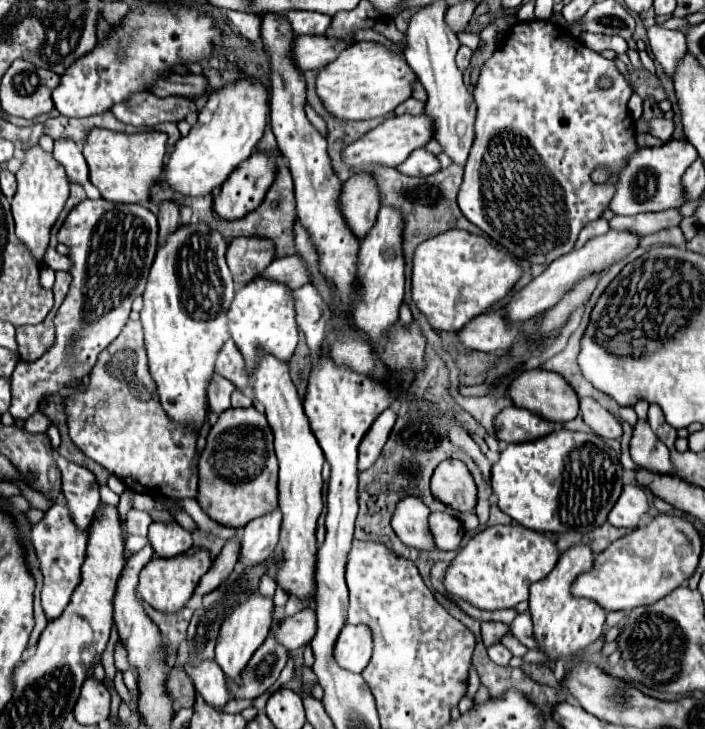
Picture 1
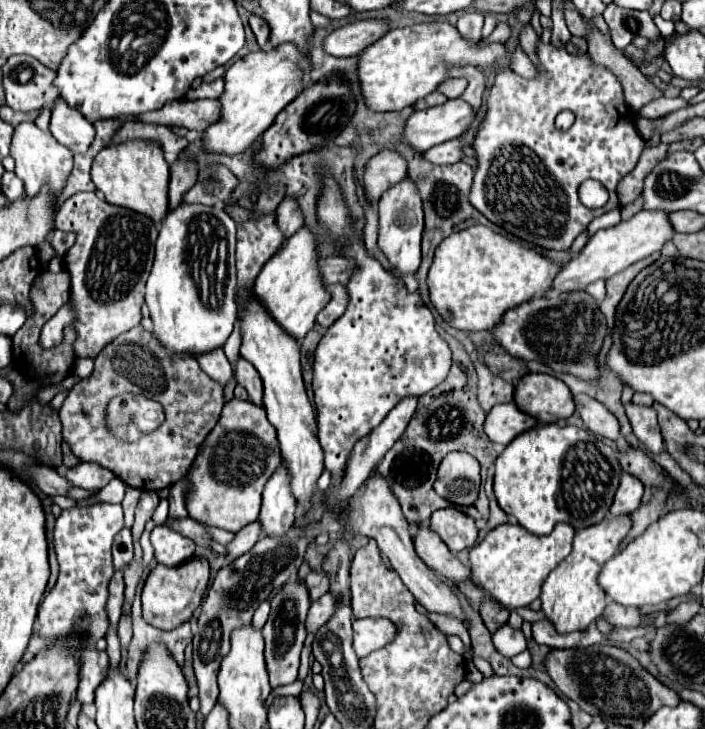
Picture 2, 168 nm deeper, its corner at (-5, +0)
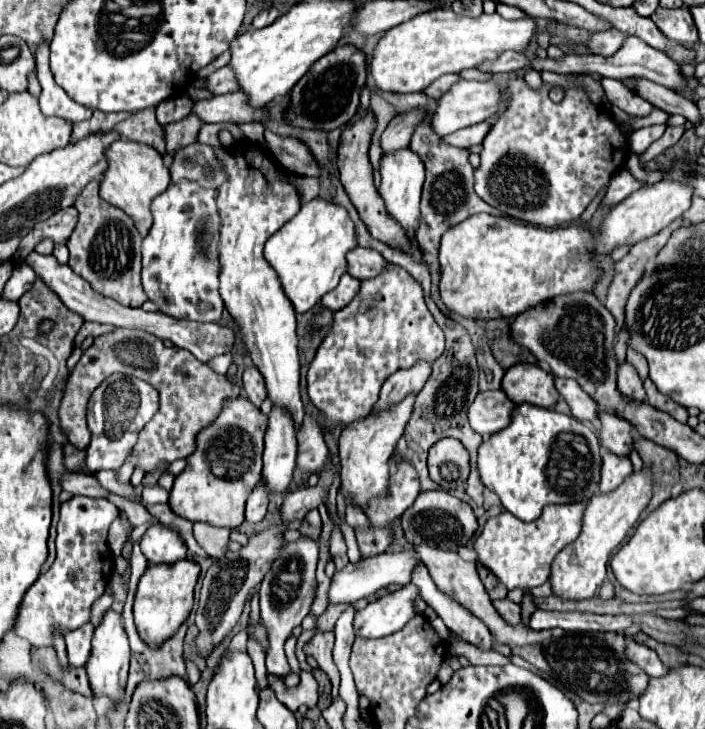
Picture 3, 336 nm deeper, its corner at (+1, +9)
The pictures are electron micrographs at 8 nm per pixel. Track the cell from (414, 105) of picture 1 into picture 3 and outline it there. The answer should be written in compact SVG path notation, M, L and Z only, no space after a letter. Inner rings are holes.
M444 75L444 77L440 77L438 81L434 81L428 89L424 89L424 93L426 93L428 97L438 99L438 97L442 97L442 95L454 85L454 81L458 81L458 79L460 79L460 75Z

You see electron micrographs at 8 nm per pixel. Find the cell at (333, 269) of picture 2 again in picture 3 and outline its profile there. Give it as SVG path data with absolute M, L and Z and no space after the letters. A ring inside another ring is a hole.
M356 247L352 253L348 253L348 273L360 281L380 275L386 263L388 261L374 249Z

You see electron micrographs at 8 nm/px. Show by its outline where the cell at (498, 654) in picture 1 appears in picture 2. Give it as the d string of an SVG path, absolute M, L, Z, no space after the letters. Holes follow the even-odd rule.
M508 624L492 634L492 642L494 642L496 650L506 658L514 658L516 654L526 650L526 638L524 638L522 630L514 630Z

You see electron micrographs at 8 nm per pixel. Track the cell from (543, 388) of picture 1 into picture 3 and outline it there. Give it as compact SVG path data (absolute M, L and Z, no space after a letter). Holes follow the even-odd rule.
M530 363L512 365L504 373L502 391L516 405L532 403L538 407L554 407L560 397L554 387L554 375Z

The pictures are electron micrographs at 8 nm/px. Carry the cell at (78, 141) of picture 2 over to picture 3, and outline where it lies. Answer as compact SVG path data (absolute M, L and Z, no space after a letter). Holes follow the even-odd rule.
M42 41L38 45L38 49L34 51L34 59L36 59L36 75L38 81L42 85L42 93L40 93L40 109L44 115L56 115L56 117L64 117L72 123L90 119L92 109L78 105L76 101L72 101L68 97L68 93L64 93L64 89L60 89L60 85L56 85L50 65L48 65L48 43Z

